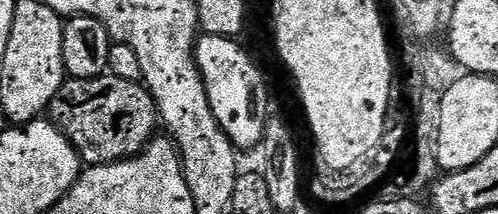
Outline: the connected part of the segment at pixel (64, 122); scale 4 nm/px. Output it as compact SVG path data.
M109 72L88 80L67 77L50 102L48 118L74 145L74 151L87 167L135 158L155 137L154 129L160 126L158 105L145 85L120 80L120 76Z

